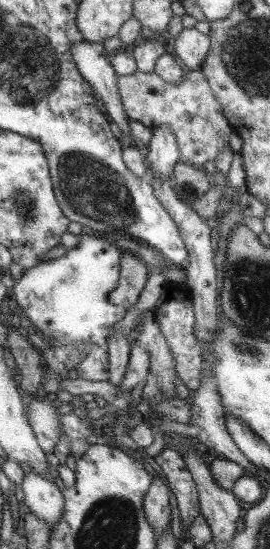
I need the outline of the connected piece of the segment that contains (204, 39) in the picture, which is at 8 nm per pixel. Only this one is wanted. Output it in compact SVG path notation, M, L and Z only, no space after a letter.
M185 28L175 39L174 55L179 56L191 69L201 69L204 57L210 48L210 39L207 34L197 28Z

